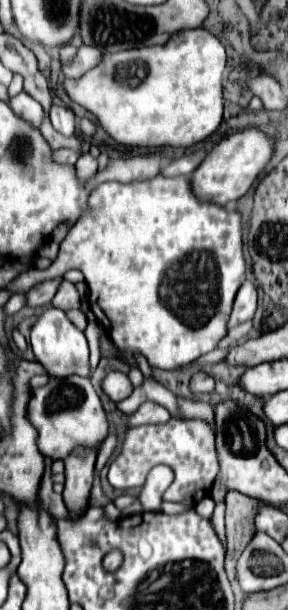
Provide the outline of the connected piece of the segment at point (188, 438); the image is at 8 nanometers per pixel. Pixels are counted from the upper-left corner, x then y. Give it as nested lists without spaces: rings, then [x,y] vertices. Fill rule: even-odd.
[[[170,419],[162,425],[140,425],[126,431],[122,449],[112,461],[108,471],[108,481],[114,489],[142,489],[146,475],[154,465],[170,465],[174,471],[174,481],[162,495],[164,501],[188,501],[196,505],[210,493],[214,477],[218,473],[218,459],[214,449],[214,431],[204,419],[180,421]]]

